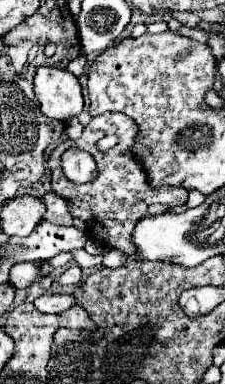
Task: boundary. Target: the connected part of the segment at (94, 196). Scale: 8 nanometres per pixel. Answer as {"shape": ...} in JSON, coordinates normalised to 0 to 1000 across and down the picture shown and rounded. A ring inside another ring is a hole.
{"shape":[[[480,292],[480,297],[409,307],[400,323],[373,328],[373,344],[347,365],[293,365],[293,370],[258,375],[231,391],[231,401],[213,406],[213,422],[240,422],[240,432],[222,432],[231,500],[249,500],[258,510],[276,510],[311,526],[311,557],[329,568],[364,568],[382,578],[382,604],[418,630],[436,630],[453,646],[524,646],[569,667],[604,656],[578,615],[587,615],[613,573],[631,573],[649,563],[729,557],[756,536],[773,542],[773,536],[827,531],[827,516],[836,516],[836,500],[809,490],[702,490],[702,500],[684,500],[684,490],[676,495],[658,490],[667,479],[649,479],[649,464],[631,458],[631,427],[613,427],[613,417],[587,417],[587,406],[560,406],[560,396],[578,396],[578,375],[596,375],[596,349],[613,349],[613,339],[596,333],[596,318],[569,302]],[[480,349],[516,349],[524,375],[489,391],[436,391],[427,370]],[[311,380],[347,380],[347,385],[400,396],[409,411],[427,417],[436,453],[409,474],[329,479],[276,453],[267,406]]]}

